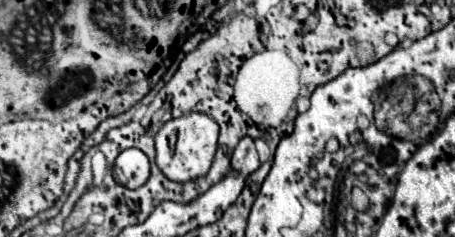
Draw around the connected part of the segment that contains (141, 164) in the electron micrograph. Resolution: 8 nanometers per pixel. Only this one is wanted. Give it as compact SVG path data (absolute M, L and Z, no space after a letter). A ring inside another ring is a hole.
M126 149L114 163L114 179L126 187L138 187L142 183L142 171L150 171L148 157L140 149Z

